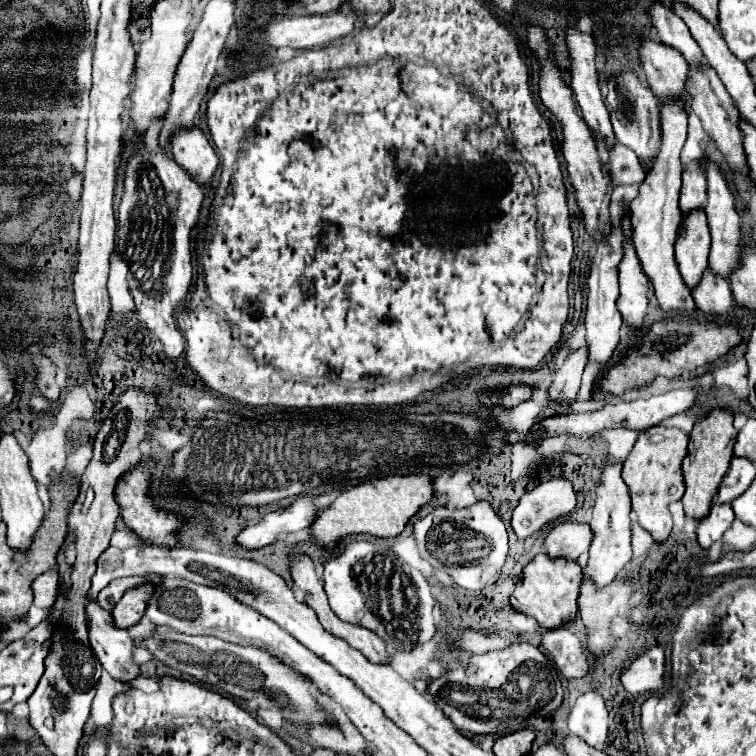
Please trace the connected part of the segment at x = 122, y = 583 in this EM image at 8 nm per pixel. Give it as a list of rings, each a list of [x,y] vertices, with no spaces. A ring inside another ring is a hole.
[[[126,577],[126,579],[116,579],[110,585],[106,585],[100,593],[98,593],[98,605],[106,611],[112,613],[114,605],[120,601],[120,597],[124,595],[126,589],[136,587],[136,583],[140,585],[144,581],[144,577]]]

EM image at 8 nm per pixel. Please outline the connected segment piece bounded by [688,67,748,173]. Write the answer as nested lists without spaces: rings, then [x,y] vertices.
[[[690,67],[688,77],[692,77],[692,111],[702,119],[704,131],[718,145],[726,163],[730,163],[734,167],[742,167],[748,173],[746,155],[744,155],[744,147],[742,147],[742,135],[738,129],[740,113],[738,113],[732,97],[728,95],[728,91],[724,89],[724,85],[720,85],[720,77],[716,77],[716,71],[712,67],[708,69],[708,73],[696,73],[696,69]]]

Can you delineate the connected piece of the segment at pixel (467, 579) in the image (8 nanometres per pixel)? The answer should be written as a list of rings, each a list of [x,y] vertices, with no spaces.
[[[476,501],[464,509],[436,507],[424,519],[416,521],[414,535],[420,555],[438,569],[444,569],[456,585],[480,591],[500,577],[500,569],[508,555],[508,531],[502,517],[488,501]]]

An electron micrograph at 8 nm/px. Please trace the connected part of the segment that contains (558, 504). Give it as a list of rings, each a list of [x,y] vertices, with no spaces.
[[[550,479],[526,491],[512,515],[512,529],[518,539],[528,539],[544,525],[572,513],[576,507],[576,493],[566,479]]]

